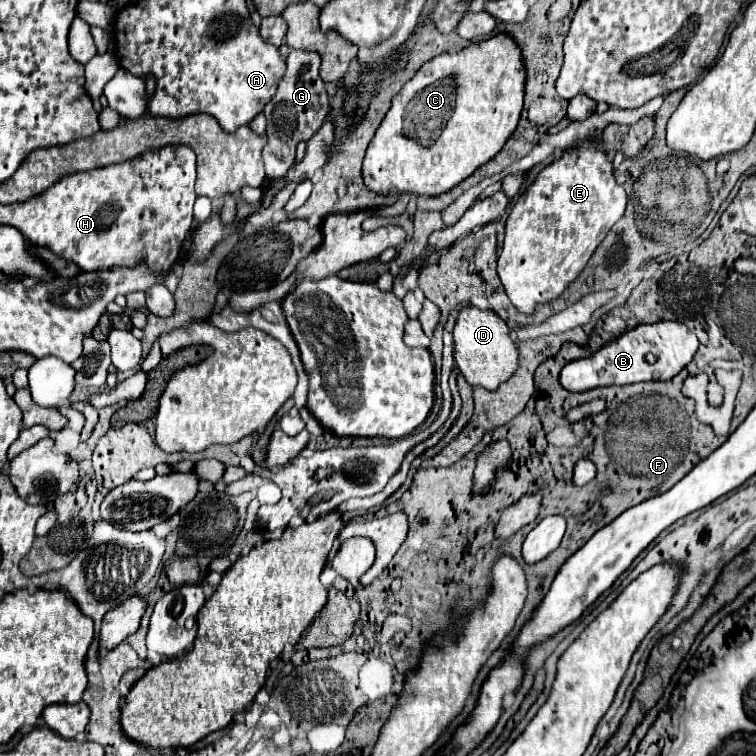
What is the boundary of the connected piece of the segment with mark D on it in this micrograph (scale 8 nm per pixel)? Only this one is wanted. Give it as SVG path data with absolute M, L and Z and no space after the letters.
M475 306L461 310L453 330L455 340L453 356L459 372L471 386L497 390L515 374L515 370L519 368L519 350L509 334L511 330L507 322L503 322L493 310L481 310Z

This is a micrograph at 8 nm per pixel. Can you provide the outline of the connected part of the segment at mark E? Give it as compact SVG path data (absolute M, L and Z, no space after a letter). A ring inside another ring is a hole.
M601 134L575 142L559 160L545 166L537 174L535 182L517 198L513 210L509 212L503 252L497 262L497 274L505 286L507 296L519 312L531 314L537 304L551 302L561 296L569 282L573 282L585 268L587 260L603 242L611 226L625 214L627 192L615 182L613 160L609 160L605 150L599 148L599 138Z

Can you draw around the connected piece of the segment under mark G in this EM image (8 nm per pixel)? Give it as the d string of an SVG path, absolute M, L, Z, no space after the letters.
M293 50L287 56L287 72L281 80L281 86L277 88L277 94L267 102L263 114L267 118L267 146L263 148L263 162L265 172L269 180L285 176L285 170L295 160L295 146L301 140L309 140L325 120L329 112L329 94L325 88L325 82L319 78L319 66L321 58L317 52L309 50Z

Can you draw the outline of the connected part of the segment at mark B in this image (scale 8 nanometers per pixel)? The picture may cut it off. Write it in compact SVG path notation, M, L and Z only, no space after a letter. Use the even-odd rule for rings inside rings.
M655 322L655 324L641 324L633 330L623 332L611 344L605 344L589 358L579 358L569 362L561 370L561 384L567 390L583 392L597 386L611 386L611 384L633 384L633 382L655 382L655 380L671 380L677 376L695 356L699 344L697 336L681 322ZM647 354L655 354L655 362L649 364L645 360Z

